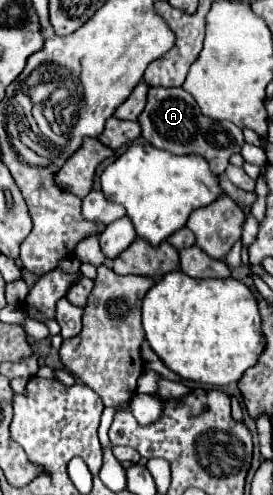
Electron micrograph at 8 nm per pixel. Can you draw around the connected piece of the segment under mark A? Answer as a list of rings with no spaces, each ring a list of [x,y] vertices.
[[[150,88],[148,104],[138,118],[142,136],[156,148],[172,154],[200,154],[210,162],[210,170],[220,176],[228,166],[228,158],[238,154],[244,146],[244,136],[238,126],[226,120],[206,118],[194,98],[184,88]]]

